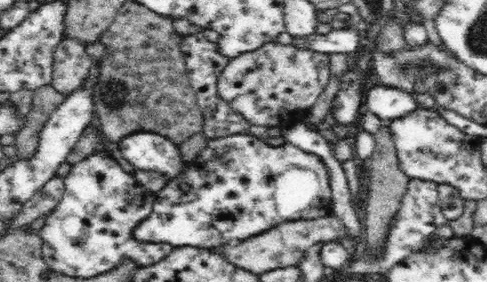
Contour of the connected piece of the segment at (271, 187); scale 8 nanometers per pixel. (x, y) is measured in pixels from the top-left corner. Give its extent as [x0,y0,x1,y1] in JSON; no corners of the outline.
[135,134,335,249]

